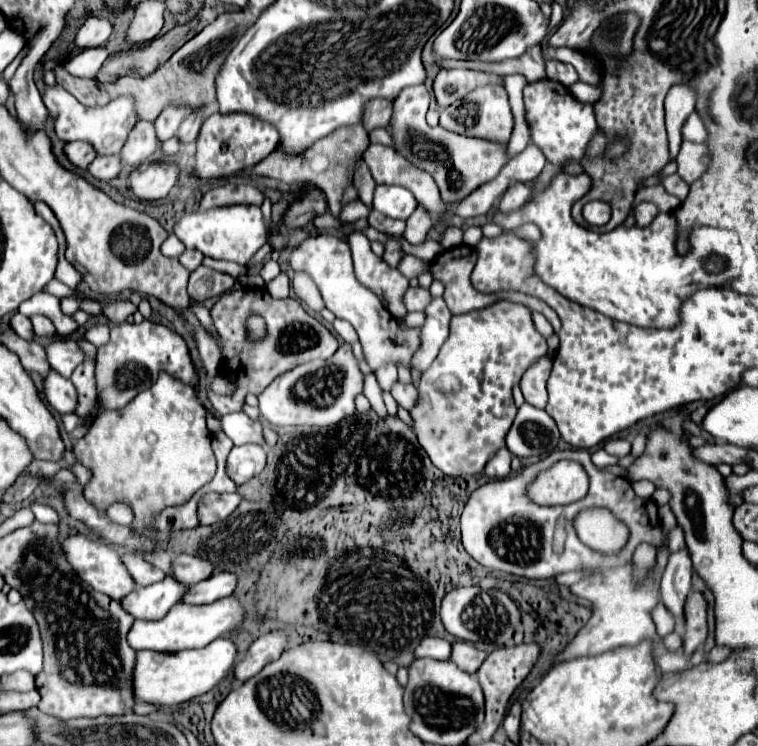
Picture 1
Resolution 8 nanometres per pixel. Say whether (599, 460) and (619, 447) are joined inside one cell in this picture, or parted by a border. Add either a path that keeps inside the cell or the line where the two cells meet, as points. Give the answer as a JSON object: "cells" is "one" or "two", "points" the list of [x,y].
{"cells":"two","points":[[600,447],[604,449],[606,453],[609,453],[610,455],[615,455],[619,458]]}

